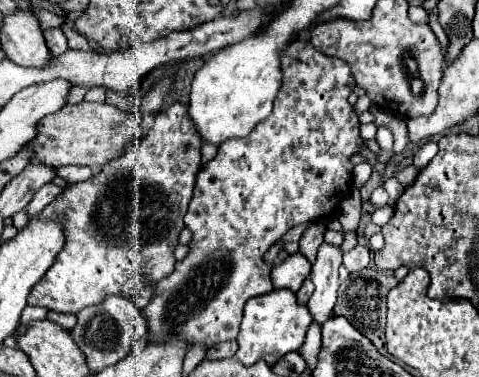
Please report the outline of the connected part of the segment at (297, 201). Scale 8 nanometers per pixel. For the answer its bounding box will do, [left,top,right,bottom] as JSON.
[143,39,365,347]

